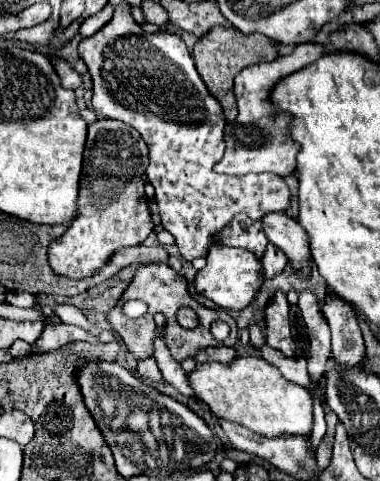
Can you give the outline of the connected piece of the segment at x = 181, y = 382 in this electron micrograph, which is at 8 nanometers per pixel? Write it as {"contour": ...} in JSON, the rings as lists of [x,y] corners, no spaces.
{"contour":[[[157,314],[155,316],[155,324],[157,324],[157,336],[153,340],[153,358],[157,360],[157,366],[163,374],[163,378],[175,386],[181,394],[193,398],[193,390],[189,388],[189,382],[187,382],[187,374],[183,372],[181,364],[171,356],[171,352],[167,350],[167,344],[165,344],[165,338],[163,338],[163,326],[165,326],[165,316],[163,314]]]}

